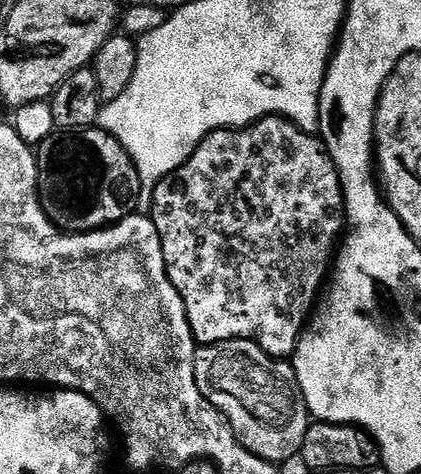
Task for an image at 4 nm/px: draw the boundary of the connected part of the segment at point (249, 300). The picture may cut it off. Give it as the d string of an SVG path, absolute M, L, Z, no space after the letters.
M266 116L246 128L212 132L196 147L192 157L181 168L174 170L156 184L156 188L150 193L150 200L150 215L158 230L158 238L162 242L162 254L168 267L168 277L182 298L190 330L197 345L211 346L222 344L225 340L249 340L257 344L267 356L291 357L296 350L300 333L304 331L305 323L317 303L316 291L319 290L320 283L322 288L329 275L342 229L346 224L343 210L344 191L340 189L340 175L337 174L334 162L328 157L328 150L323 143L313 133L303 132L292 121L279 116Z

